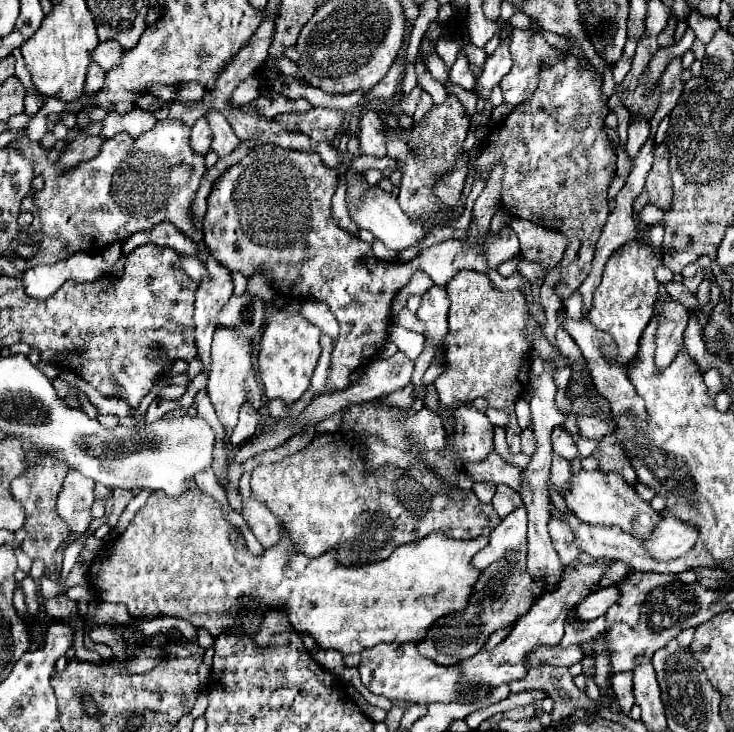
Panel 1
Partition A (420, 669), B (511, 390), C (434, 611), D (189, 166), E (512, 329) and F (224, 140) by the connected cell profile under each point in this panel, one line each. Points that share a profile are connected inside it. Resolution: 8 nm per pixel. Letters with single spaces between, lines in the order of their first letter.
A
B E
C
D
F

